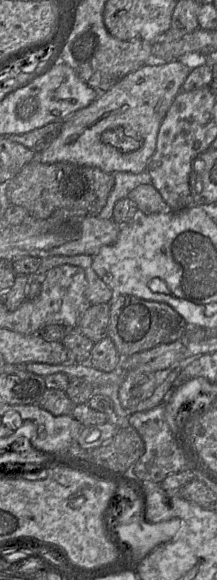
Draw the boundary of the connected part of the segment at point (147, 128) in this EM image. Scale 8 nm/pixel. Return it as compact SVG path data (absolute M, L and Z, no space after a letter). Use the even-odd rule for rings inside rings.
M190 59L150 61L127 74L89 106L80 109L61 123L56 139L33 160L53 164L68 162L80 166L96 167L105 173L146 170L148 160L156 151L157 136L175 97L182 91L182 84L190 70L199 66ZM106 131L114 131L117 146L102 141Z

